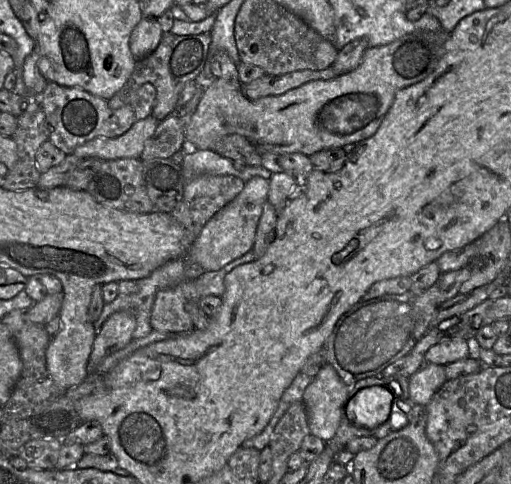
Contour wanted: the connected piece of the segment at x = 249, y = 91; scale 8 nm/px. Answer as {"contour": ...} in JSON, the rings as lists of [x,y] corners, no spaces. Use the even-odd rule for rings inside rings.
{"contour":[[[332,67],[322,71],[302,70],[280,76],[265,74],[261,78],[241,86],[243,95],[249,100],[267,96],[279,96],[316,80],[331,80],[337,77]]]}

